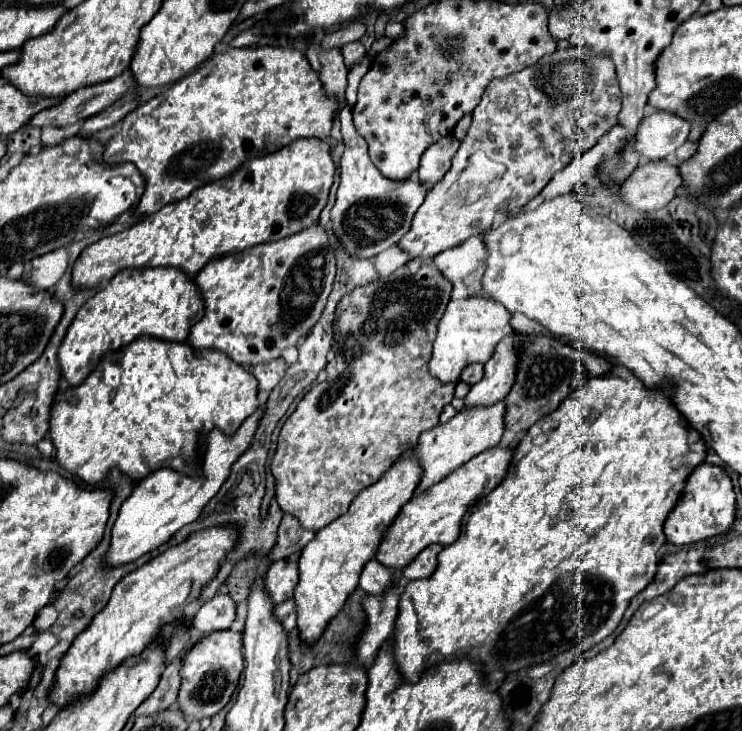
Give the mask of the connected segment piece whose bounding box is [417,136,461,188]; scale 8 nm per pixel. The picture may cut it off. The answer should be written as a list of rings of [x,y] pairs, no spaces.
[[[445,136],[439,142],[431,144],[431,148],[427,148],[423,152],[421,164],[417,170],[417,178],[419,178],[419,182],[423,182],[423,186],[431,188],[433,184],[437,184],[445,176],[459,144],[461,142],[455,136]]]

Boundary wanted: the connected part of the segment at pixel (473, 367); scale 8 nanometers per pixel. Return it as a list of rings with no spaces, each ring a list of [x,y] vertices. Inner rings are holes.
[[[469,364],[463,372],[461,372],[461,380],[467,384],[477,384],[483,378],[483,364]]]

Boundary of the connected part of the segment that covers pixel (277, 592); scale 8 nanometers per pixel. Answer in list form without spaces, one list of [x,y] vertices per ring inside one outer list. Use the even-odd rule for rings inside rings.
[[[279,560],[273,562],[265,574],[265,590],[271,596],[273,604],[277,606],[279,602],[285,602],[291,598],[293,588],[299,582],[299,570],[297,562],[291,560]]]

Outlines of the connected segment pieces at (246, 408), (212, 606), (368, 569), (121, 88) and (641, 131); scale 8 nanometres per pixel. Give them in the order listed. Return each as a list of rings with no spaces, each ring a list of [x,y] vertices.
[[[143,336],[143,338],[137,338],[135,342],[131,342],[129,346],[107,354],[99,362],[99,366],[89,374],[89,378],[83,380],[81,386],[69,388],[61,400],[53,402],[51,420],[49,420],[49,424],[51,424],[49,434],[51,434],[51,440],[55,444],[55,456],[59,460],[59,464],[65,470],[77,474],[87,484],[101,482],[113,468],[119,468],[123,474],[127,474],[133,480],[141,480],[141,478],[153,474],[155,468],[167,468],[167,466],[173,468],[173,470],[179,470],[181,474],[187,474],[187,476],[201,476],[201,472],[203,472],[201,470],[201,446],[203,446],[205,438],[209,436],[209,432],[219,428],[227,436],[233,436],[233,432],[239,430],[243,420],[249,418],[257,408],[259,408],[259,398],[257,398],[255,376],[251,372],[247,372],[243,366],[239,366],[233,360],[229,360],[227,354],[223,354],[219,350],[193,350],[187,342],[165,342],[165,340]]]
[[[217,594],[199,608],[199,612],[193,616],[191,626],[203,634],[209,634],[215,630],[229,628],[233,620],[235,620],[233,600],[225,594]]]
[[[375,558],[369,560],[363,568],[359,586],[369,592],[369,594],[383,594],[383,590],[389,586],[389,582],[393,580],[393,570],[389,570],[387,566],[379,564]]]
[[[125,70],[119,78],[113,78],[111,82],[83,88],[77,90],[75,94],[69,94],[61,104],[55,104],[47,110],[41,110],[41,114],[35,114],[27,126],[35,126],[35,128],[71,126],[105,110],[133,86],[133,78],[129,74],[131,70]]]
[[[653,112],[645,116],[637,128],[633,150],[645,160],[673,158],[675,150],[687,140],[691,124],[667,112]]]

